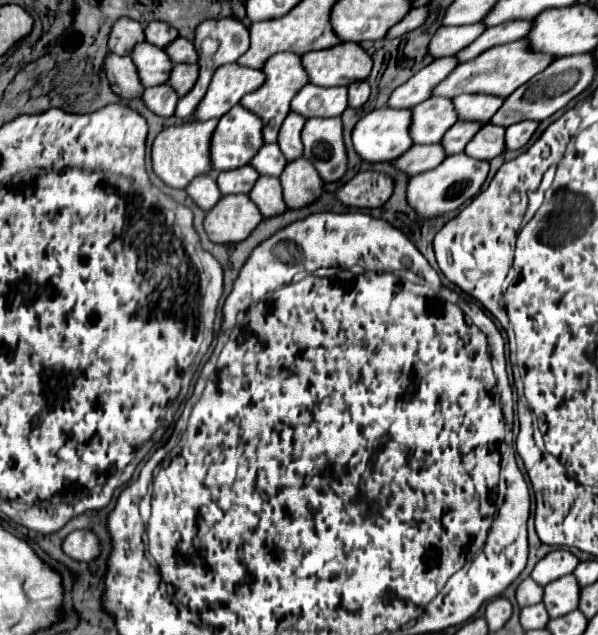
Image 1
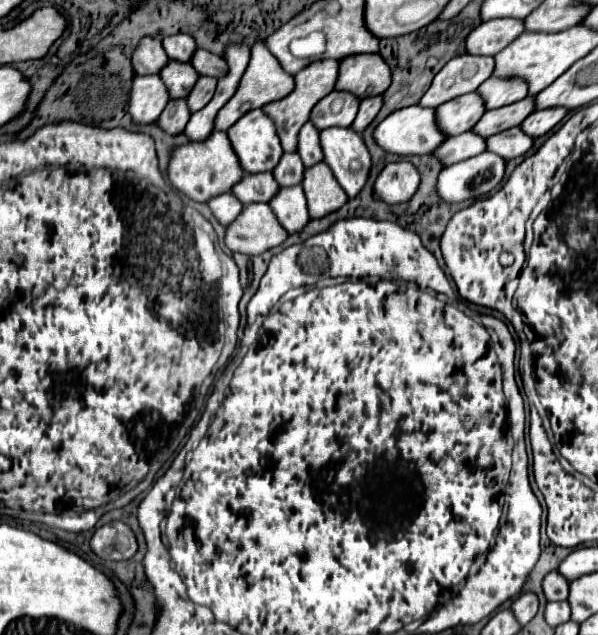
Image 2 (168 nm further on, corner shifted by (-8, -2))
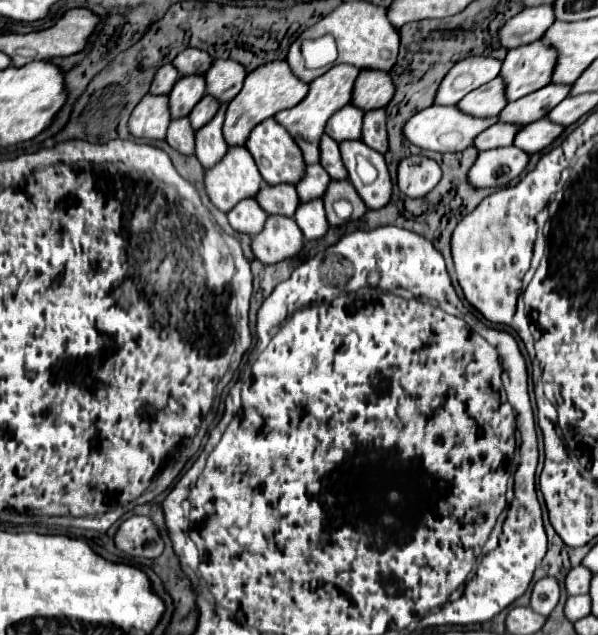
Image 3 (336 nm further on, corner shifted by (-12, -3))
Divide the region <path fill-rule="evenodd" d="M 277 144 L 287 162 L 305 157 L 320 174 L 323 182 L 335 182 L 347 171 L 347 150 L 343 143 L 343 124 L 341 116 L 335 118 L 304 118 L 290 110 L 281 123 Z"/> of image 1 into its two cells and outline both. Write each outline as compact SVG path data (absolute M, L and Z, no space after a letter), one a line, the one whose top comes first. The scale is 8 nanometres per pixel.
M290 110L285 116L284 122L281 123L277 135L277 144L287 162L303 156L301 131L304 128L305 121L304 116L297 115L296 112Z
M341 116L308 118L301 131L303 157L320 174L323 182L335 182L347 171Z

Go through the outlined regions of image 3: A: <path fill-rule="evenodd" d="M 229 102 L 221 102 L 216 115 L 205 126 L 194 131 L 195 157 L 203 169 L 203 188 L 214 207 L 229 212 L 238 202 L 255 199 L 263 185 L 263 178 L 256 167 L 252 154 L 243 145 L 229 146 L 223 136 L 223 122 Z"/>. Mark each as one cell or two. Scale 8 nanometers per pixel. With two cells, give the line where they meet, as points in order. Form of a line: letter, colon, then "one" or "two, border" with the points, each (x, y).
A: two, border (228, 145), (225, 153), (219, 160), (204, 168)

